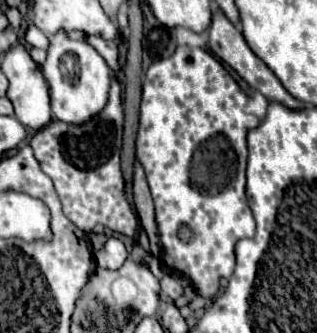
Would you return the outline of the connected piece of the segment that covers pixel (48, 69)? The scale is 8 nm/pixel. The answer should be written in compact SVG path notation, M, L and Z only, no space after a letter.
M57 32L49 36L49 40L51 46L47 50L47 60L41 68L49 84L53 118L67 124L85 124L87 120L91 120L91 116L97 116L107 104L111 82L107 62L97 54L93 46L83 40L71 40L65 32Z

